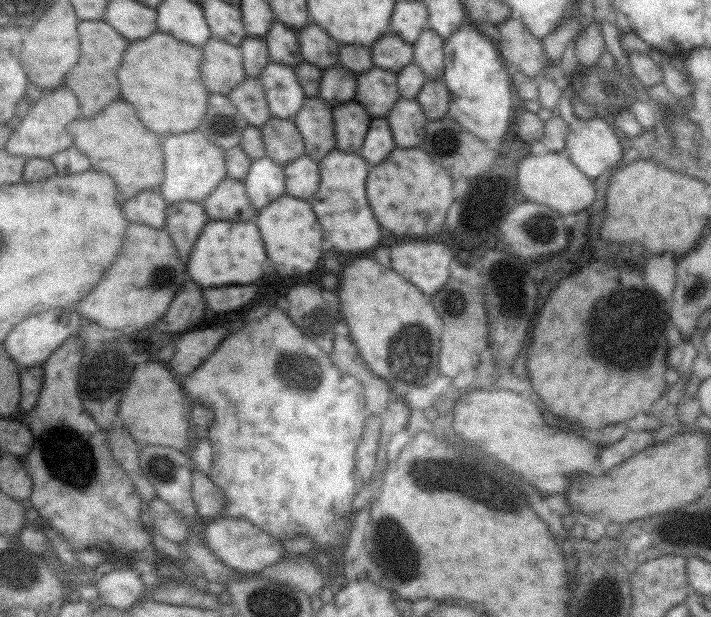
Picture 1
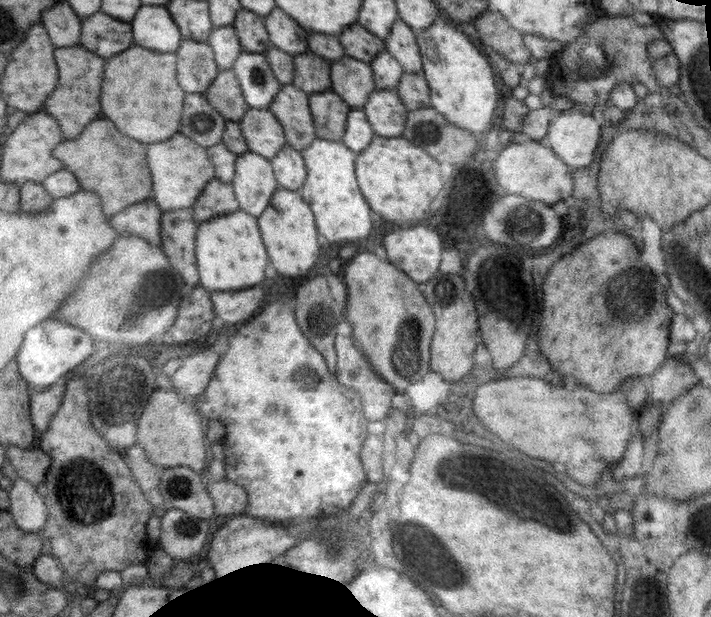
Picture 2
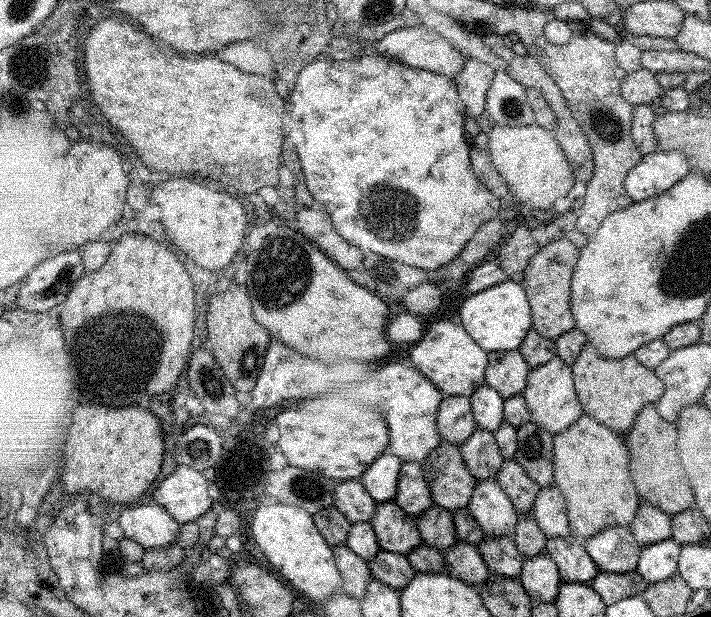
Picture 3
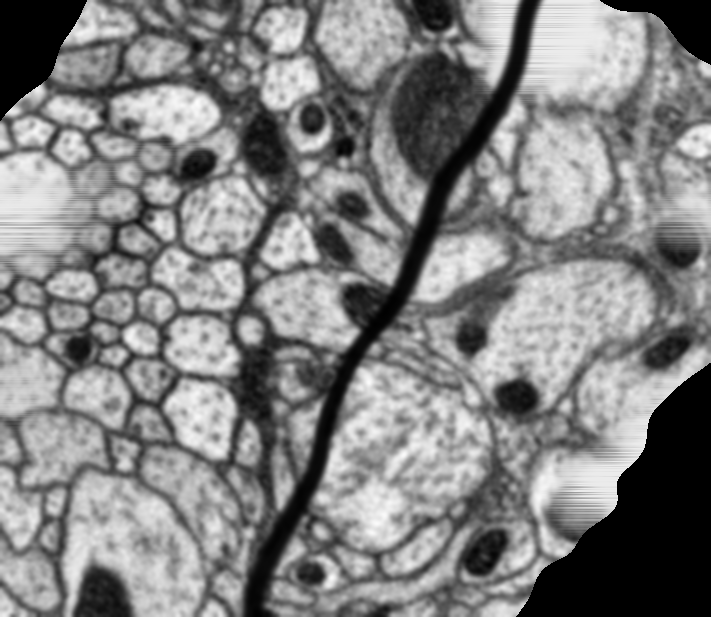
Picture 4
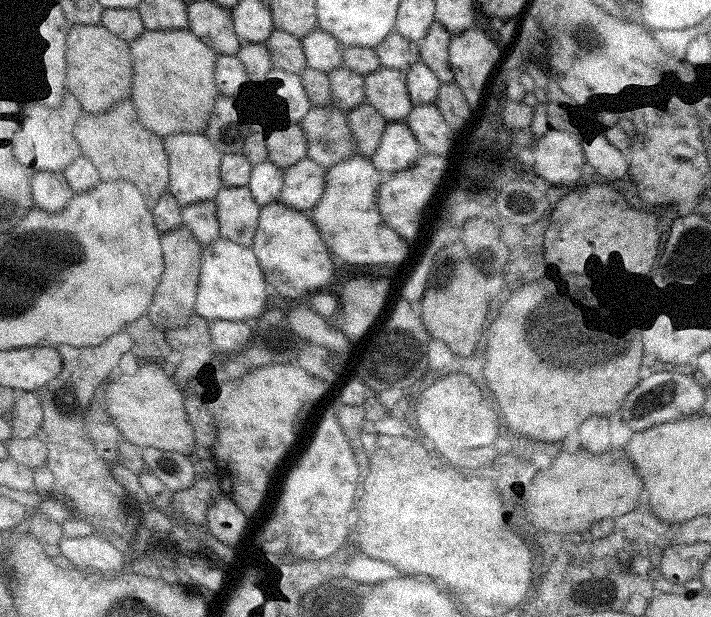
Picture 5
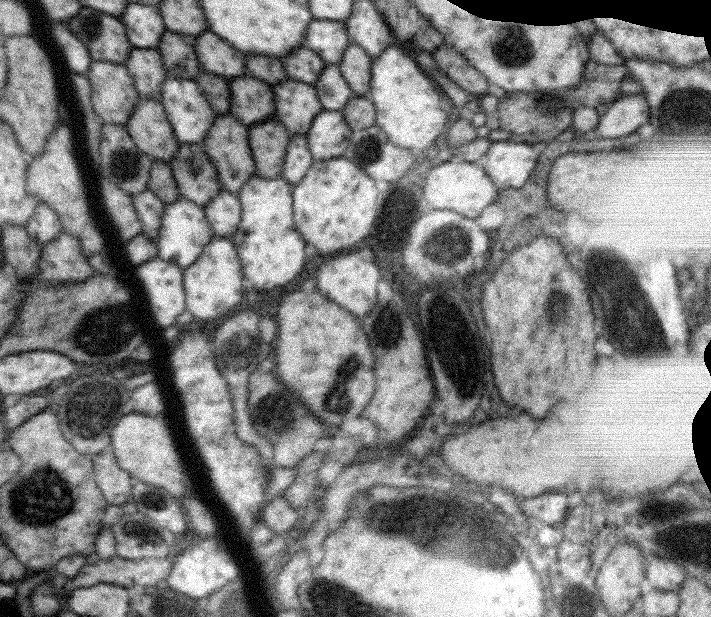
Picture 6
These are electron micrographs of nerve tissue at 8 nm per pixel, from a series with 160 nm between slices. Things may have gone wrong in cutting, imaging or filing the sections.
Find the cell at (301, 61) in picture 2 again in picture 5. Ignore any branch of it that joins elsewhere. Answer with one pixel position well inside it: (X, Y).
(346, 89)

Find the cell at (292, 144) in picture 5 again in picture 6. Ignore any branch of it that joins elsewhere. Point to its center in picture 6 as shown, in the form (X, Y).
(198, 179)

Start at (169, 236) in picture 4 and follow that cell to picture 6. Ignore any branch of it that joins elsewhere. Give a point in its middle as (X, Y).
(297, 162)

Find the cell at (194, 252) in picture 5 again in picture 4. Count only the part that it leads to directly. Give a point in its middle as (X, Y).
(205, 500)

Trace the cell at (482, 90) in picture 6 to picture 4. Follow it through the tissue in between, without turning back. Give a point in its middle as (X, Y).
(154, 57)

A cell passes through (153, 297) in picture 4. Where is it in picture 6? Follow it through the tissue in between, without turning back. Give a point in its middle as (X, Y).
(224, 214)

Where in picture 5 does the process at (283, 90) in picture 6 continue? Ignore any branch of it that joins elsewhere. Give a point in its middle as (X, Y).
(388, 92)

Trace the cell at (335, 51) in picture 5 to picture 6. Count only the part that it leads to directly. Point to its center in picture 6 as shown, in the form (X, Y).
(218, 60)

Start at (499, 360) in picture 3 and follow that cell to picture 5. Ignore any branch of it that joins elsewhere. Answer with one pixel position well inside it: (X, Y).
(238, 218)

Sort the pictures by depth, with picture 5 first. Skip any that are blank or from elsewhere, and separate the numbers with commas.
5, 3, 4, 1, 2, 6

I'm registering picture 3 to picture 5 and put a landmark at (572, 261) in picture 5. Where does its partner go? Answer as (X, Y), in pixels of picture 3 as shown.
(145, 404)

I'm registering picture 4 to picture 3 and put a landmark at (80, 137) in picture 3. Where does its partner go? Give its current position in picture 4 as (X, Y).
(601, 237)

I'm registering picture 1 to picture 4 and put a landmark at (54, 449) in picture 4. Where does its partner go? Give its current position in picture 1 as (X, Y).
(122, 141)

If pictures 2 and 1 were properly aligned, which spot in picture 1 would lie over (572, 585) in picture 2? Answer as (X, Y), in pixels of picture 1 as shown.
(531, 576)

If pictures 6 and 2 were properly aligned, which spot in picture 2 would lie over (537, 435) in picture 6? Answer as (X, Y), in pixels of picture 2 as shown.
(604, 396)

